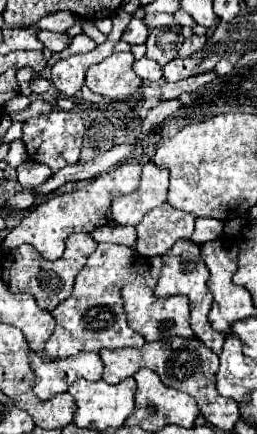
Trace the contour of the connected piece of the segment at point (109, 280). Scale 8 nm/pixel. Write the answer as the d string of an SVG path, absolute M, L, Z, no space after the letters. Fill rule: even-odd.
M99 243L97 249L89 255L89 261L79 271L75 279L75 287L69 299L61 301L51 315L57 321L57 327L49 341L45 343L43 355L49 359L61 359L75 355L79 351L95 351L101 349L117 349L117 347L141 347L145 339L127 325L123 301L121 301L121 287L135 277L137 267L141 265L141 257L135 249L127 245L115 243Z

